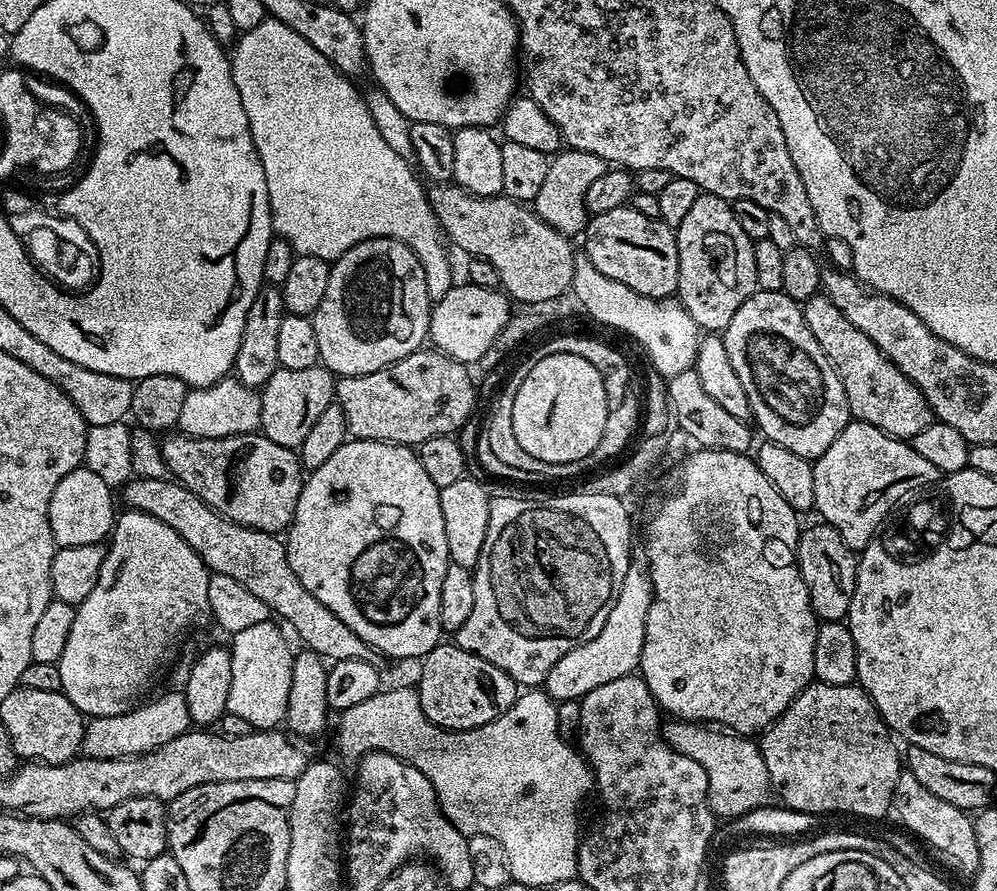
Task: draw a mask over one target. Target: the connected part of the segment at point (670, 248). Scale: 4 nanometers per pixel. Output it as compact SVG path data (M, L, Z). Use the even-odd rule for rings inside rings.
M631 206L606 210L606 214L598 214L589 219L583 233L583 255L598 270L598 274L606 274L606 278L614 278L614 282L622 282L622 286L630 286L638 294L655 300L667 300L678 286L678 246L676 234L669 224L663 220L646 218L646 214L638 214Z

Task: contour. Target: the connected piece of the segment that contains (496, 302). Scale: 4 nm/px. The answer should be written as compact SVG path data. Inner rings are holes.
M467 282L457 283L441 300L432 305L428 340L437 352L444 352L459 364L470 364L481 358L499 331L513 318L513 301L500 288L483 288Z

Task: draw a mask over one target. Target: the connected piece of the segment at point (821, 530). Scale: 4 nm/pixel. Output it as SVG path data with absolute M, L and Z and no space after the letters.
M823 522L815 523L801 531L796 544L796 564L800 567L802 582L806 582L817 617L821 621L843 621L850 610L850 598L854 598L858 556L850 546L846 546L846 542L842 542L842 534L838 534L838 530Z

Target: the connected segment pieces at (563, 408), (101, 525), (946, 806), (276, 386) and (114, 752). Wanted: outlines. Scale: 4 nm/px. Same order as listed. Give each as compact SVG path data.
M550 354L537 361L510 397L514 438L518 438L522 450L542 458L542 462L584 460L598 446L602 430L606 430L609 407L602 374L578 354Z
M85 466L70 470L70 474L54 486L54 494L50 494L50 530L57 548L90 546L107 541L118 515L117 509L112 509L112 494L114 488L105 484L94 471Z
M901 771L898 782L894 786L891 811L896 812L900 824L909 828L920 840L925 840L936 852L941 852L948 860L953 860L960 868L965 868L968 874L975 873L980 865L978 858L978 838L973 817L958 806L950 806L950 802L930 794L918 778L908 771Z
M317 366L310 370L286 370L285 368L278 367L264 386L259 389L259 393L259 431L266 438L270 438L270 442L278 442L278 446L286 446L296 450L299 449L300 444L306 438L306 434L310 434L310 426L314 426L314 422L322 414L322 410L326 410L326 406L330 406L334 402L336 380L332 373L323 366Z
M176 690L166 693L161 700L156 700L145 708L136 706L122 714L91 717L84 726L82 752L84 756L99 760L145 756L146 753L153 752L158 746L178 738L192 727L193 722L188 713L184 693Z

